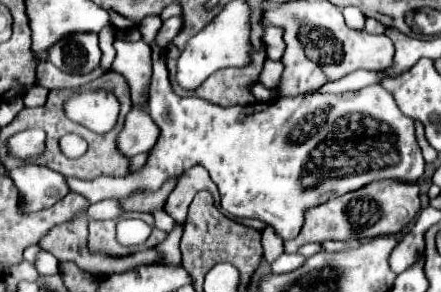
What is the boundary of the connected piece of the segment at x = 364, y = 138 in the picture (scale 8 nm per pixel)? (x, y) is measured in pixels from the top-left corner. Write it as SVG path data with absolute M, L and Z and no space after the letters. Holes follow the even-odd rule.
M159 17L143 19L139 25L145 43L153 51L153 79L149 89L149 115L161 129L161 135L155 147L149 151L147 163L131 175L125 177L99 177L93 181L83 179L67 179L71 191L87 197L91 203L103 199L127 199L137 191L157 191L169 179L179 179L193 165L201 165L209 171L211 179L217 183L221 193L221 207L237 217L255 217L271 225L283 239L295 239L303 227L305 211L317 207L329 199L341 197L349 191L361 189L365 183L373 179L405 179L407 183L415 183L423 175L423 155L415 141L413 119L405 117L393 95L385 91L381 85L369 85L355 93L343 95L321 95L307 93L297 97L279 97L277 101L265 101L253 105L253 113L249 115L249 107L219 107L213 103L205 103L201 113L197 115L197 97L179 97L171 89L169 71L165 63L165 49L155 43L155 35L161 29ZM361 117L361 121L351 123L349 119Z

